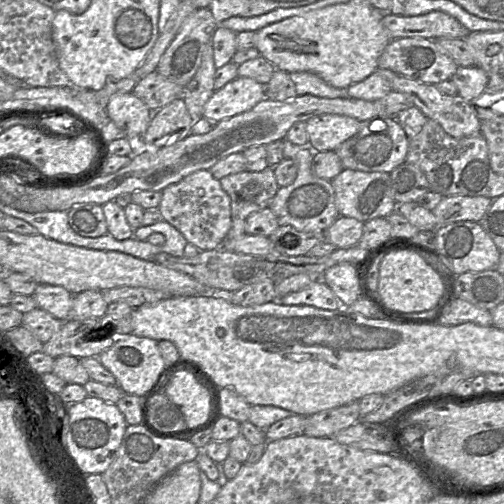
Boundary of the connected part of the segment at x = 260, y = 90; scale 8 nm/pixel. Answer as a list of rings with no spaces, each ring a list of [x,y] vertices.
[[[237,77],[215,90],[203,108],[203,118],[217,123],[251,110],[266,97],[266,85],[248,77]]]

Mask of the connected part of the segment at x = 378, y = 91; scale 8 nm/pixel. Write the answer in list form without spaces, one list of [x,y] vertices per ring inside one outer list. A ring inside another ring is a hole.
[[[376,69],[361,82],[347,88],[348,98],[377,101],[392,91],[390,81],[398,74],[387,69]]]

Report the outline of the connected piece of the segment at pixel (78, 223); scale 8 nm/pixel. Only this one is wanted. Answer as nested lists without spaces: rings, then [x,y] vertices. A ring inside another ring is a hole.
[[[77,204],[67,211],[70,228],[78,235],[96,238],[108,233],[103,205]]]

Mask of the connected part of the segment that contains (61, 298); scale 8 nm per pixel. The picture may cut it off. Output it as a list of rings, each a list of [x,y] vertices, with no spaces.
[[[38,284],[32,297],[36,306],[64,322],[70,318],[73,294],[61,286]]]

